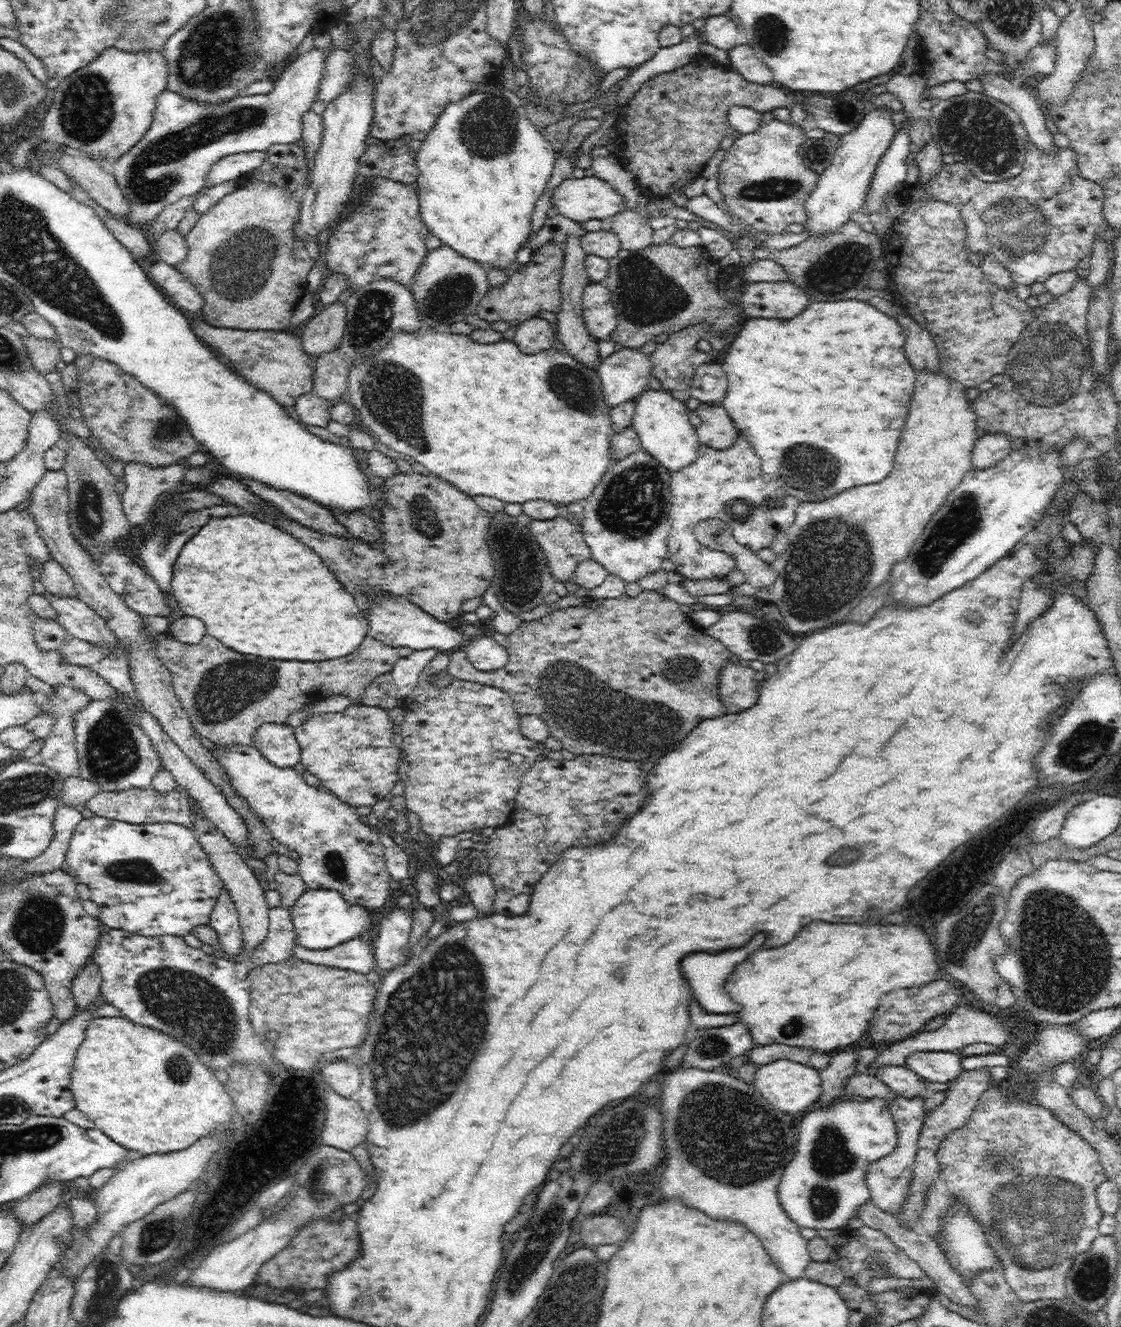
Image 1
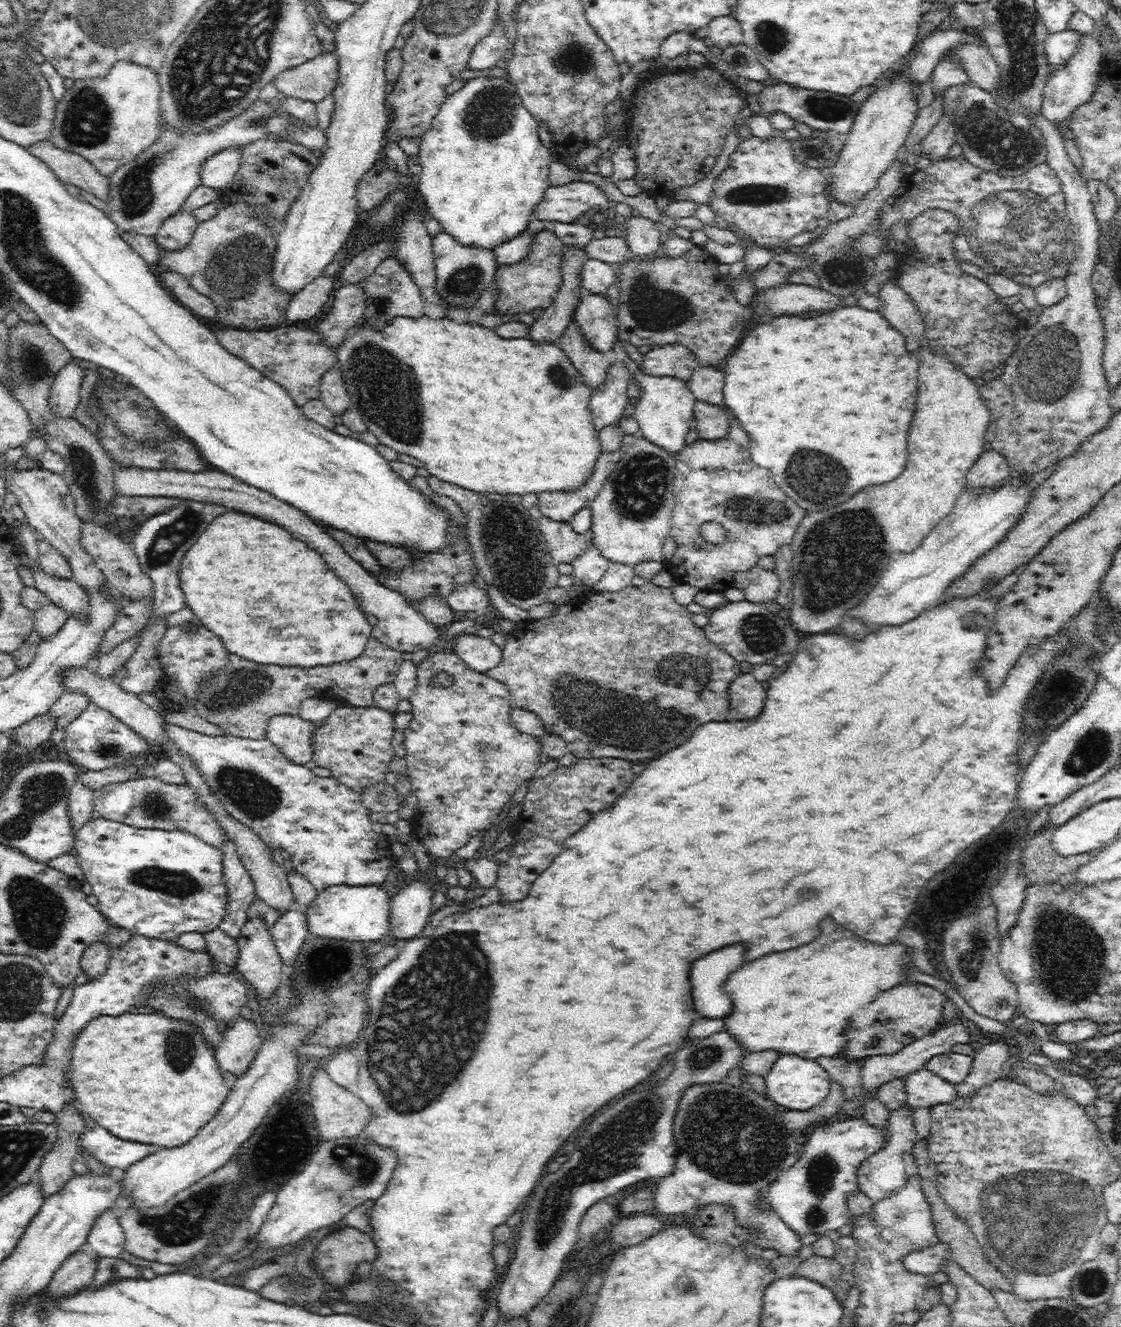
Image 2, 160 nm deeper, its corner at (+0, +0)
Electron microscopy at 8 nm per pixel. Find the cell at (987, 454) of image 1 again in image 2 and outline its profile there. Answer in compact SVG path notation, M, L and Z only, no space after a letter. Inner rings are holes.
M997 450L983 451L980 458L970 467L966 477L967 488L984 490L1000 488L1010 480L1009 462Z

